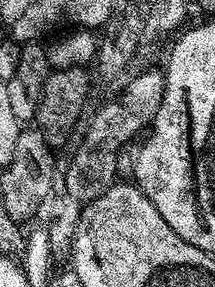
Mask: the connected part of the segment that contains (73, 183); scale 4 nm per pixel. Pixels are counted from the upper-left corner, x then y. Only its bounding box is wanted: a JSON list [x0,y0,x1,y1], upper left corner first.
[63,69,164,207]

